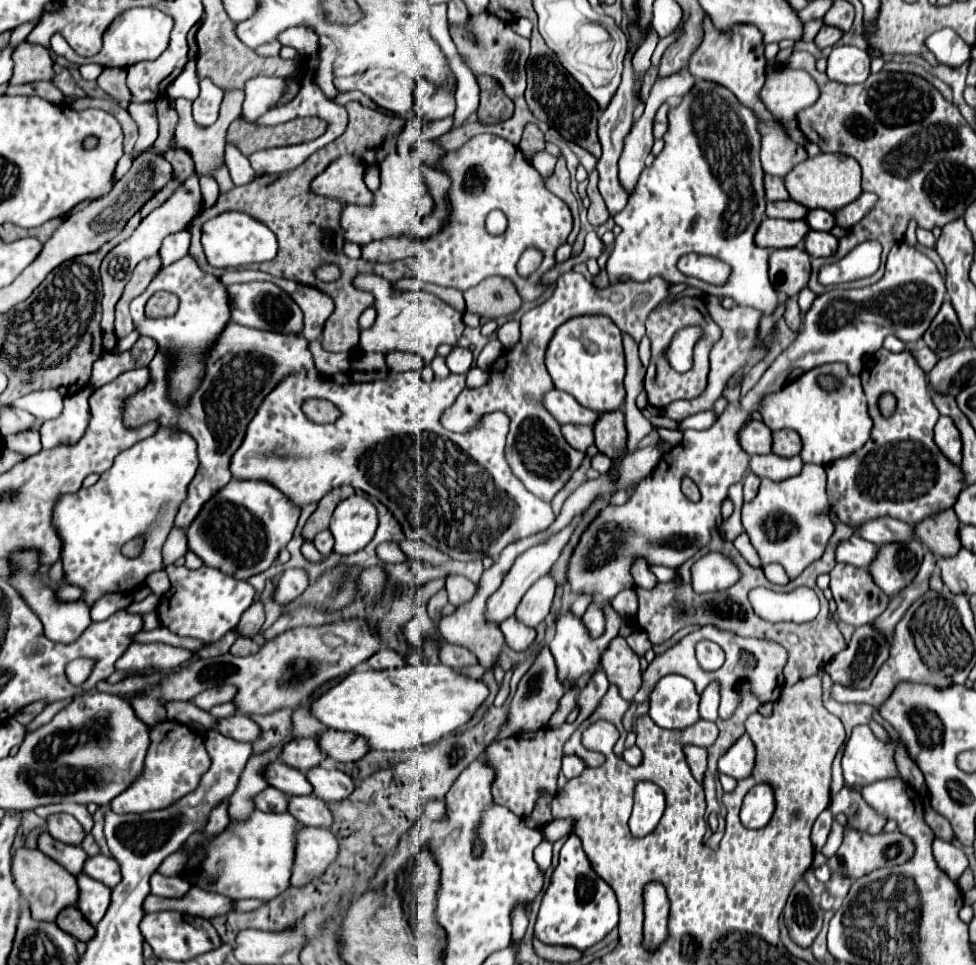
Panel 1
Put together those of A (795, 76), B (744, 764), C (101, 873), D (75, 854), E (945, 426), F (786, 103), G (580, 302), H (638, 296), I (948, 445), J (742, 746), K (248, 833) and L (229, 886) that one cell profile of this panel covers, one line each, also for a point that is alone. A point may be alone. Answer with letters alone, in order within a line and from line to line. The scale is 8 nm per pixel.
A F
B J
C
D
E I
G H
K L

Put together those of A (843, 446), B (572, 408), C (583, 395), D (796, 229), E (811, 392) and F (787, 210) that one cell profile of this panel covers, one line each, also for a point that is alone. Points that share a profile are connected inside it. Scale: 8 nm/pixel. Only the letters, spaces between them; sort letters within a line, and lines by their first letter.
A E
B
C
D
F

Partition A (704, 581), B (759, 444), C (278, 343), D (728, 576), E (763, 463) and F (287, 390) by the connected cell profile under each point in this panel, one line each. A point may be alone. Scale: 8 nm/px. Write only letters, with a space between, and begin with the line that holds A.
A D
B
C
E
F

